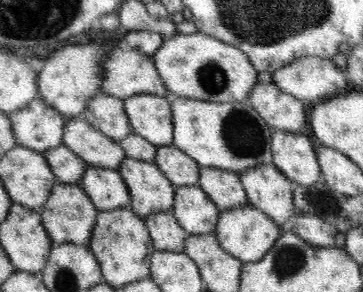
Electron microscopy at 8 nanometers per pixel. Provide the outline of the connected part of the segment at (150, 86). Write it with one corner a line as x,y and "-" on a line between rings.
126,45
110,48
103,64
104,79
99,91
122,100
134,94
148,93
170,99
152,56

